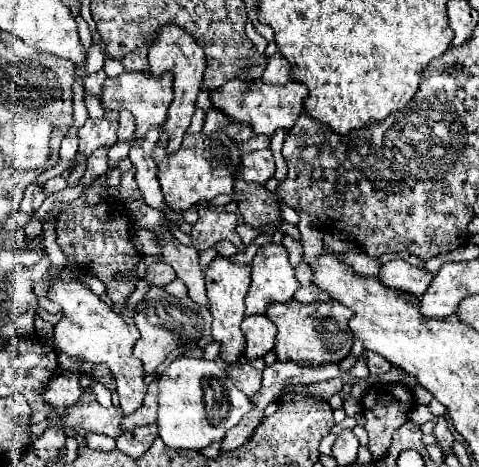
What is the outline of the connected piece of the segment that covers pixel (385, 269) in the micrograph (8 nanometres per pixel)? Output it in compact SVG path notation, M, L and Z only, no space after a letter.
M390 261L390 263L382 265L378 279L384 287L398 289L398 291L420 297L428 289L432 275L406 261Z

